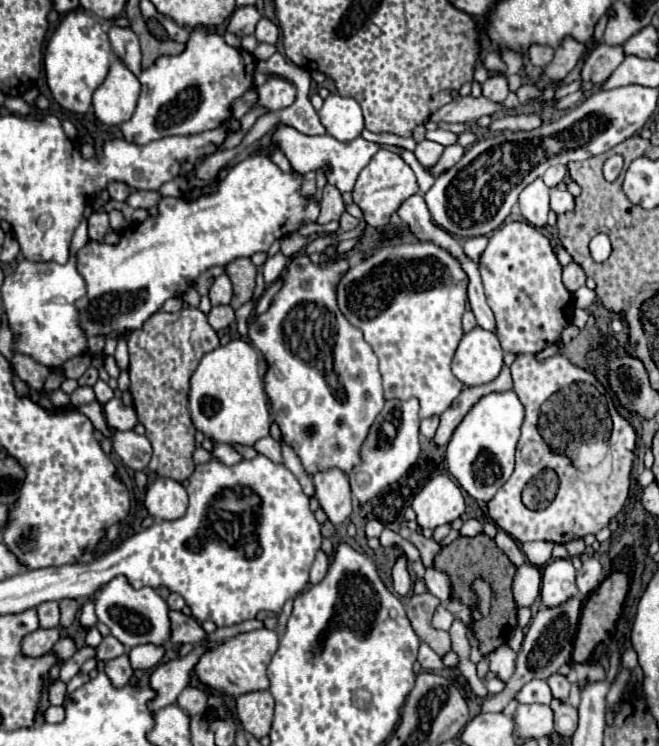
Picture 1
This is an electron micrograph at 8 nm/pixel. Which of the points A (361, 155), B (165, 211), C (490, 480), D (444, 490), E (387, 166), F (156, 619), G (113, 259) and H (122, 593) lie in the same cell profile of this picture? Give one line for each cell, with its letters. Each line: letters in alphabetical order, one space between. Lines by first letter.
A
B G
C
D
E
F H

